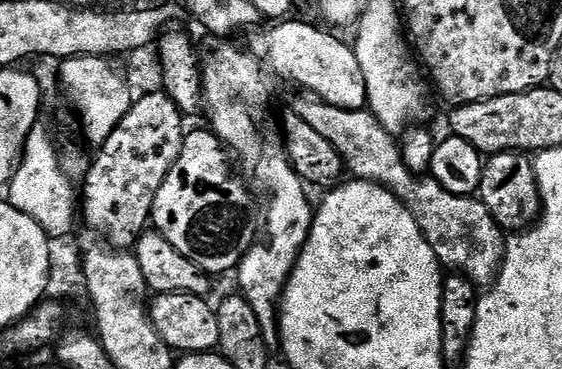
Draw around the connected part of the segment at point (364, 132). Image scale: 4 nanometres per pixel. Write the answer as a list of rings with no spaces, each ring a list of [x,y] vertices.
[[[301,96],[292,102],[291,109],[337,148],[344,167],[352,177],[360,181],[378,182],[386,190],[392,190],[407,205],[425,240],[429,240],[429,248],[433,248],[439,257],[440,267],[464,274],[479,288],[486,288],[494,282],[499,265],[503,263],[505,234],[493,220],[489,208],[485,208],[478,197],[454,194],[441,188],[435,178],[411,174],[403,163],[403,151],[396,135],[390,134],[370,109],[341,109],[314,96]]]

